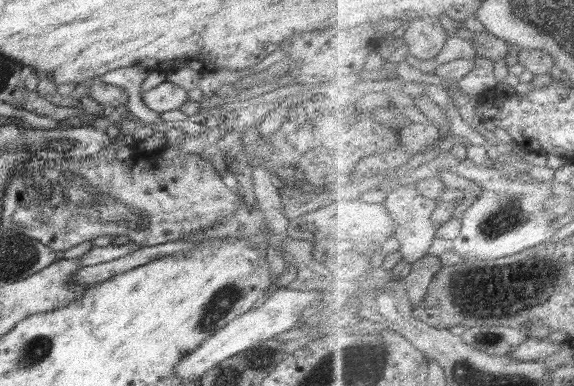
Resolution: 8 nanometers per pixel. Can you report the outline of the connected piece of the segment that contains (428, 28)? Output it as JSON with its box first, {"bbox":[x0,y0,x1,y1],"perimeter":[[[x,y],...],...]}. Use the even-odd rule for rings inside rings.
{"bbox":[402,17,450,66],"perimeter":[[[426,17],[424,20],[414,20],[402,35],[406,54],[417,57],[425,66],[431,66],[444,50],[450,32],[446,33],[438,17]]]}

